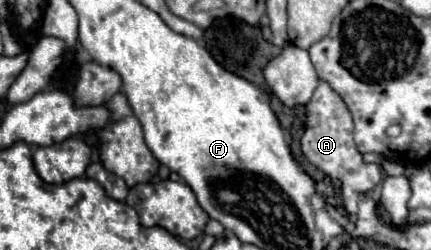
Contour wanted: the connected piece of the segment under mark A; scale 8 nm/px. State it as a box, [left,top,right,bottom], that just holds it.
[302,81,382,215]

